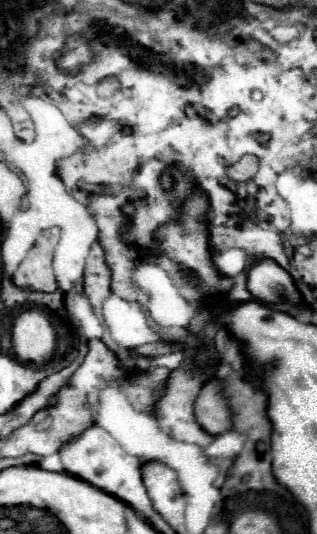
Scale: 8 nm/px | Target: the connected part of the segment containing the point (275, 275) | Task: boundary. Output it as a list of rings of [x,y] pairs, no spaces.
[[[262,260],[260,264],[252,266],[248,272],[248,290],[252,292],[252,296],[260,302],[276,302],[280,300],[280,296],[274,296],[274,284],[282,284],[282,288],[286,290],[286,298],[292,300],[294,304],[300,302],[300,294],[292,284],[292,278],[286,270],[282,270],[276,262],[272,260]]]

